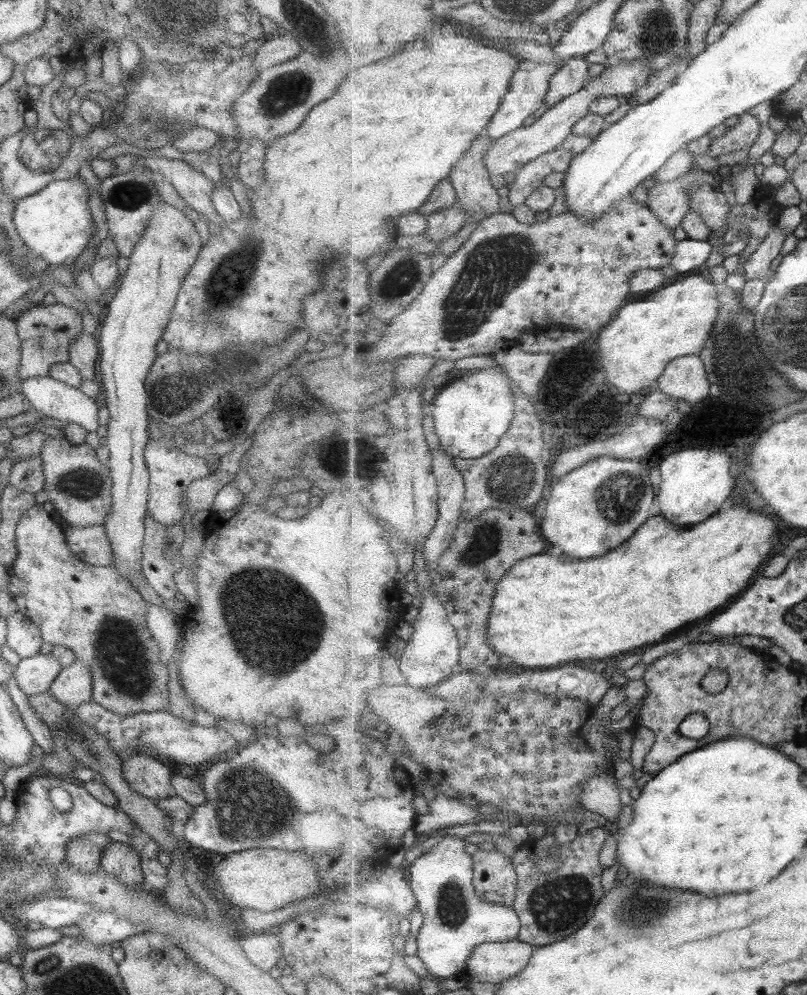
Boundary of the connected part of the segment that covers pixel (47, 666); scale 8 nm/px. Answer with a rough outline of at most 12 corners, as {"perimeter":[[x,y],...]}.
{"perimeter":[[52,653],[21,659],[13,674],[30,697],[48,691],[62,669]]}

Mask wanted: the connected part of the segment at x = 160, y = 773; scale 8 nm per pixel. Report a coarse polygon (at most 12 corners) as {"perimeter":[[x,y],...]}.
{"perimeter":[[124,757],[122,775],[154,802],[174,794],[170,768],[156,757]]}

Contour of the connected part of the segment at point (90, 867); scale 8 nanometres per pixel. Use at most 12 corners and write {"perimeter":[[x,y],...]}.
{"perimeter":[[100,832],[72,838],[67,862],[83,874],[102,870],[104,846]]}

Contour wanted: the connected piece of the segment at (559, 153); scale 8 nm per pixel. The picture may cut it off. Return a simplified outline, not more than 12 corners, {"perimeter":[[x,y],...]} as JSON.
{"perimeter":[[562,145],[526,163],[509,186],[514,211],[545,184],[570,171],[574,152]]}

